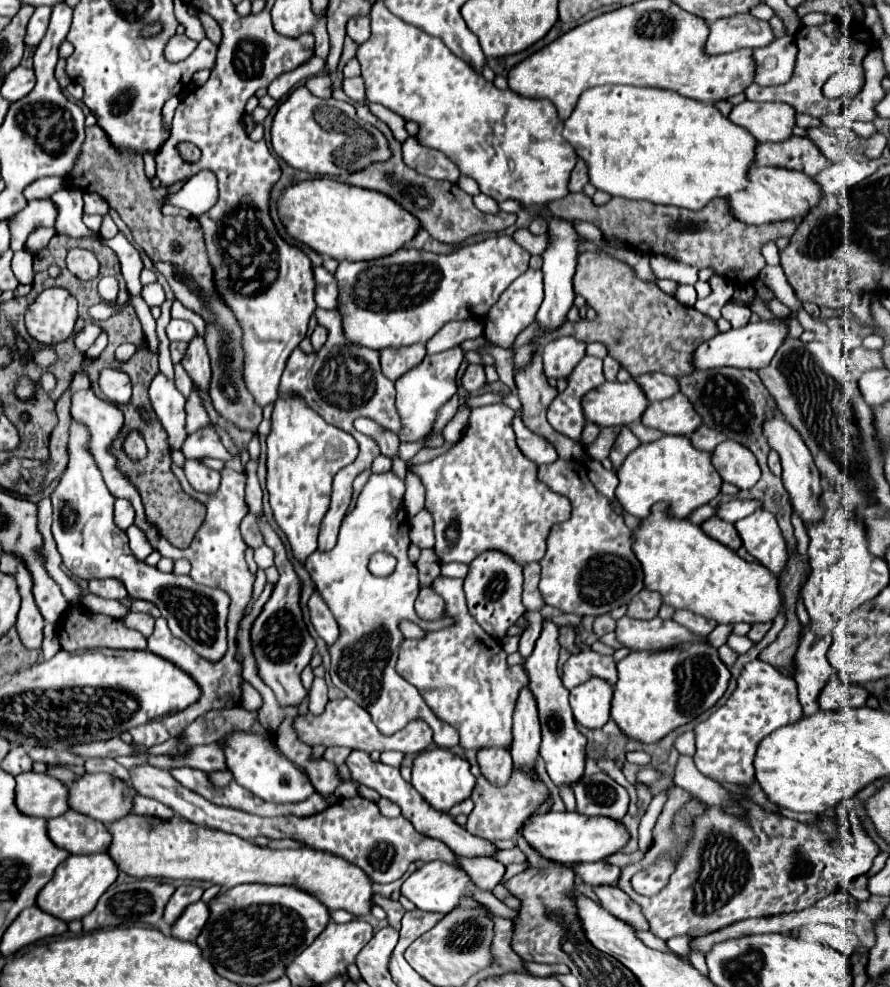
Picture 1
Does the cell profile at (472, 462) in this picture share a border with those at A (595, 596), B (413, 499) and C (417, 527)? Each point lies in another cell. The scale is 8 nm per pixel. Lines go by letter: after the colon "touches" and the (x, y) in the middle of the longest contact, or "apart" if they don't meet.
A: touches (556, 523)
B: touches (422, 484)
C: touches (433, 526)

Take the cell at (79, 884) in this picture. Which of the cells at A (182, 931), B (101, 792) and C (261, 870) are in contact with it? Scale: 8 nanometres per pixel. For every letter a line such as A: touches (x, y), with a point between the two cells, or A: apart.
A: apart
B: apart
C: touches (113, 862)

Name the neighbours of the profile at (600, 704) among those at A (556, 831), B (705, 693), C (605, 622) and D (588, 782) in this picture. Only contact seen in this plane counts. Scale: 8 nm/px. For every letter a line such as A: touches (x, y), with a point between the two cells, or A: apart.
A: apart
B: touches (610, 703)
C: apart
D: apart

